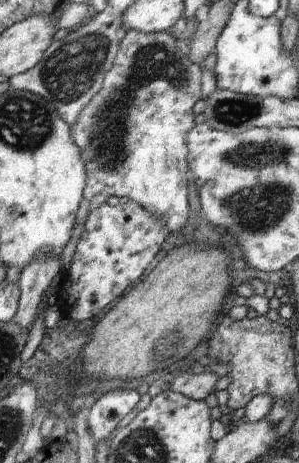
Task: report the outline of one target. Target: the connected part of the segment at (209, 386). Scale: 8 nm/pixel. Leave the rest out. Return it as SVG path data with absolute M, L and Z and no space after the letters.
M185 369L181 374L169 383L169 389L177 393L182 393L194 400L207 399L215 391L215 385L219 378L211 370L206 370L201 374L193 374Z

